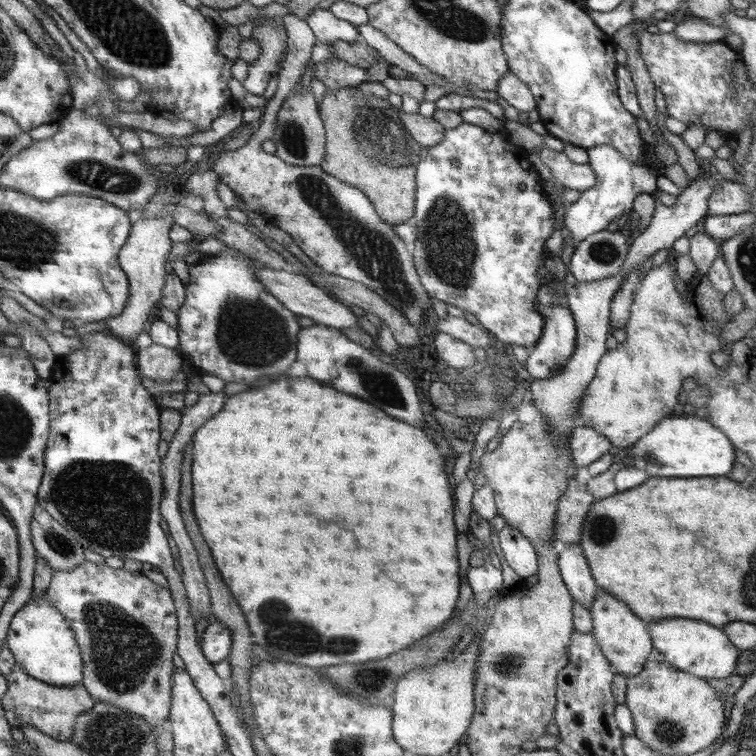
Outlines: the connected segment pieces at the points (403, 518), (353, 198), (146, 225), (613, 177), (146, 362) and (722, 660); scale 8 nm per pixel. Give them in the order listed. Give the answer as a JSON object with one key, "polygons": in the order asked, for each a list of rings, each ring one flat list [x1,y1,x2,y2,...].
{"polygons":[[[284,376,280,382,228,396,222,410,209,418,192,436,192,506,200,530,212,550,216,566,248,620,249,629,264,656,298,662,302,666,338,666,344,662,368,662,389,657,392,652,413,645,433,633,456,611,458,602,458,558,456,558,456,524,454,498,446,474,446,462,438,446,424,430,394,420,380,408,322,386,314,378]],[[292,14,282,16,281,20,288,36,286,54,281,62,277,90,263,108,262,124,244,146,236,150,220,150,212,170,218,172,220,180,230,186,252,212,260,211,268,224,289,233,300,250,326,273,366,285,400,309,404,317,418,328,424,310,430,308,430,296,428,291,424,292,419,275,414,272,416,264,412,264,412,254,406,250,406,242,394,226,377,213,365,191,326,173,321,165,294,166,262,149,262,143,274,135,278,110,301,80,311,62,312,48,319,43,305,20]],[[170,216,133,222,132,232,129,233,126,244,120,250,120,265,129,278,129,300,122,314,106,320,106,331,125,343,132,344,136,340,136,336,144,330,150,318,150,310,158,300,162,300,162,290,165,290,166,278,168,278,165,264,170,250,173,249,173,242,168,236,172,224,174,220]],[[607,145,595,147,587,153,588,164,594,170,598,181,592,188,583,190,576,202,566,204,564,227,570,230,572,238,564,239,564,247,569,244,576,246,588,236,606,229,612,220,617,220,630,212,636,196,644,193,652,195,652,192,657,190,658,172,652,167,630,162,621,151]],[[156,343,148,348,138,349,138,370,158,383,170,381,183,374,183,357,179,351]],[[672,618,650,622,649,633,654,639,654,648,664,654,664,660,678,670,698,675,698,678,728,678,736,673,740,649,732,644,721,627,688,618]]]}

